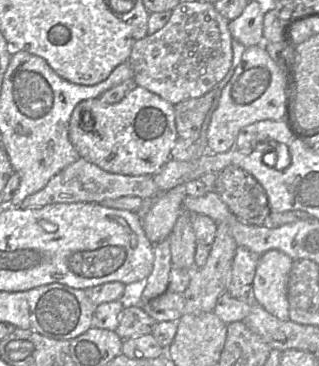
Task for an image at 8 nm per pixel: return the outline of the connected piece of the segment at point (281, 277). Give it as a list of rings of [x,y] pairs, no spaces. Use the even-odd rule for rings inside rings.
[[[270,250],[260,255],[252,283],[252,302],[258,303],[276,318],[289,320],[288,281],[293,259],[282,251]]]

